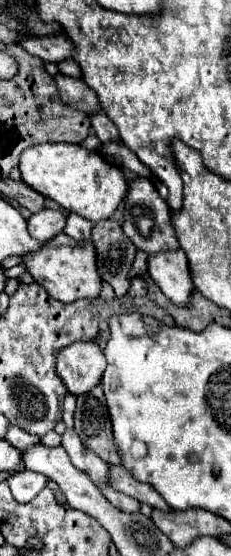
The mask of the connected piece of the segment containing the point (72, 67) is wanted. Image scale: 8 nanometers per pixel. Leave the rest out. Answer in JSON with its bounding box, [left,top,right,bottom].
[59,58,81,78]

